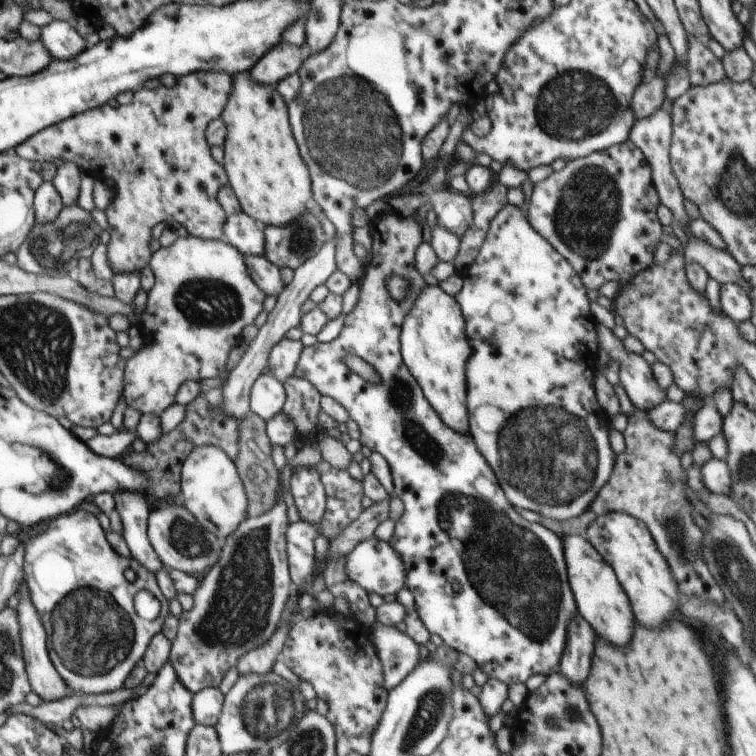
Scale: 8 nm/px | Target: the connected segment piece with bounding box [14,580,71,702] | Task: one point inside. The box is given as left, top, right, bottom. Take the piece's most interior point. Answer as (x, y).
(46, 682)

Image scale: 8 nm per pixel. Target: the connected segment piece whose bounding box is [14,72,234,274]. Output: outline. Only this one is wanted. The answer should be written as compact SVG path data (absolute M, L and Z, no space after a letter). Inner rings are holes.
M192 72L177 78L176 86L172 88L162 85L148 90L142 87L134 92L134 98L128 106L112 108L110 104L104 104L92 112L84 112L84 116L64 120L64 124L56 124L38 132L32 136L32 140L26 140L14 152L20 152L20 157L30 161L50 164L55 159L69 161L89 174L98 170L116 191L115 198L105 211L107 231L110 233L108 264L115 274L140 273L152 260L152 248L149 248L153 238L152 228L156 228L160 222L202 240L223 239L222 228L227 215L218 204L218 192L229 182L223 166L212 158L206 130L212 120L221 118L232 94L232 84L234 77L226 72Z

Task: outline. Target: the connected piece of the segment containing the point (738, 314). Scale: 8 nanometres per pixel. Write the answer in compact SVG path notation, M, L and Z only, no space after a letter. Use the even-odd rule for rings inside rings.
M725 283L720 286L719 294L723 314L736 322L736 325L751 319L752 301L747 291L738 284Z

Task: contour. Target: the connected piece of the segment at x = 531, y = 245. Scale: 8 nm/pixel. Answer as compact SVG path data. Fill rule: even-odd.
M504 206L490 222L488 234L484 236L484 243L476 260L466 270L463 276L462 290L454 296L460 312L464 318L466 338L472 348L472 354L466 364L466 408L468 408L469 432L474 438L478 451L484 456L487 464L494 472L506 498L512 502L514 508L522 508L535 512L540 516L558 521L571 520L584 515L587 517L588 508L594 502L598 490L610 480L616 455L609 444L608 432L612 428L609 415L598 404L594 388L594 375L597 370L599 348L596 340L597 322L591 312L590 301L586 288L580 281L570 262L565 260L554 248L528 223L527 217L519 207Z

